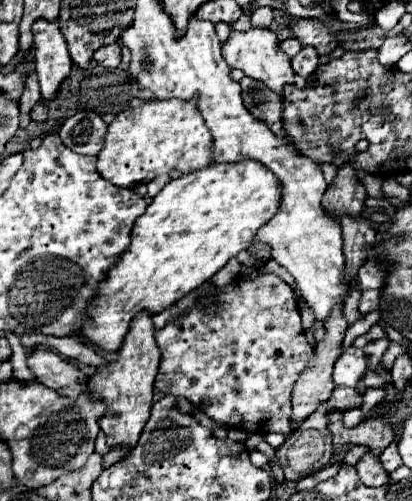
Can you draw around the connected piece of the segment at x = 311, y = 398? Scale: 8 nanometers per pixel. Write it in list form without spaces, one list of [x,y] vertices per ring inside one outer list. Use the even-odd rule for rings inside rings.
[[[335,305],[331,309],[331,315],[327,317],[325,321],[325,337],[323,341],[319,341],[315,345],[315,355],[311,357],[311,361],[307,363],[307,367],[303,369],[303,373],[299,375],[299,381],[295,383],[293,387],[293,393],[291,393],[291,405],[293,405],[293,411],[291,411],[291,431],[297,431],[301,427],[301,423],[317,411],[317,407],[325,401],[329,401],[331,397],[331,391],[335,389],[335,383],[333,383],[333,365],[335,361],[341,357],[341,345],[343,345],[343,337],[345,337],[345,331],[347,331],[347,319],[343,315],[343,307],[341,305]]]

